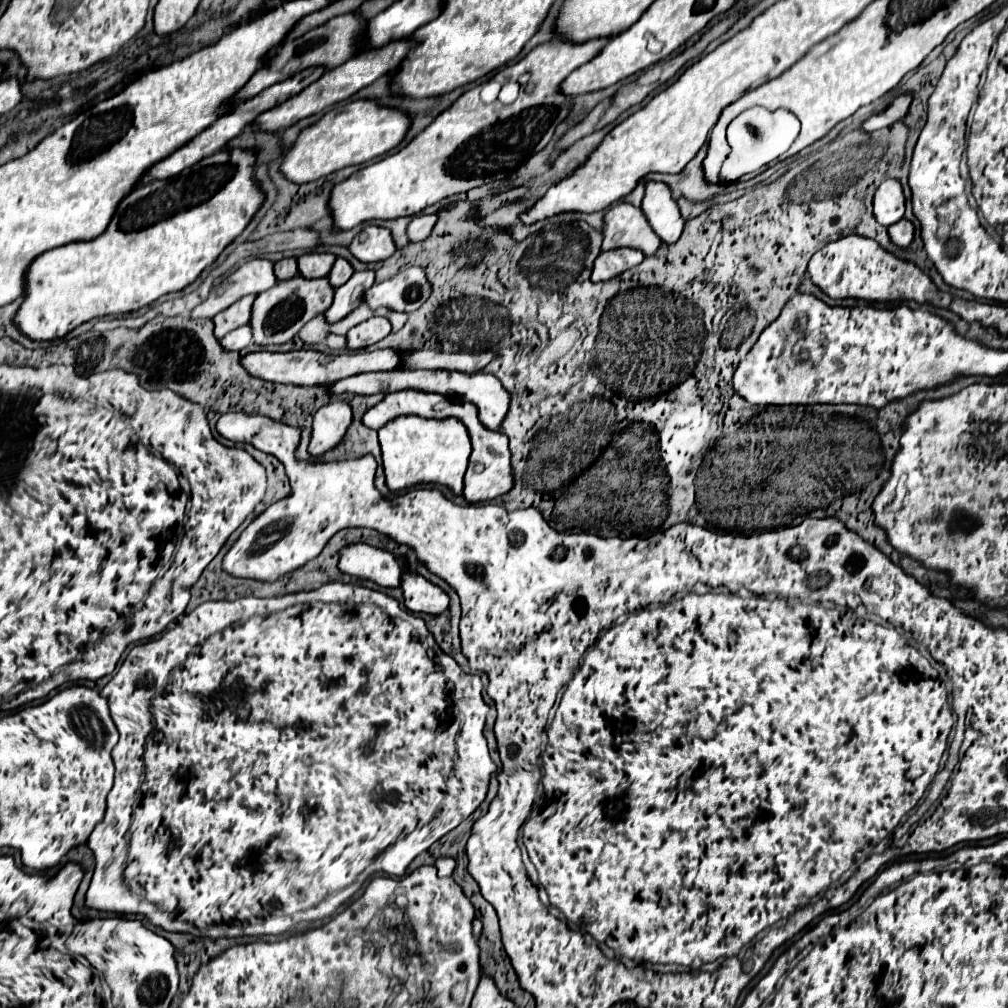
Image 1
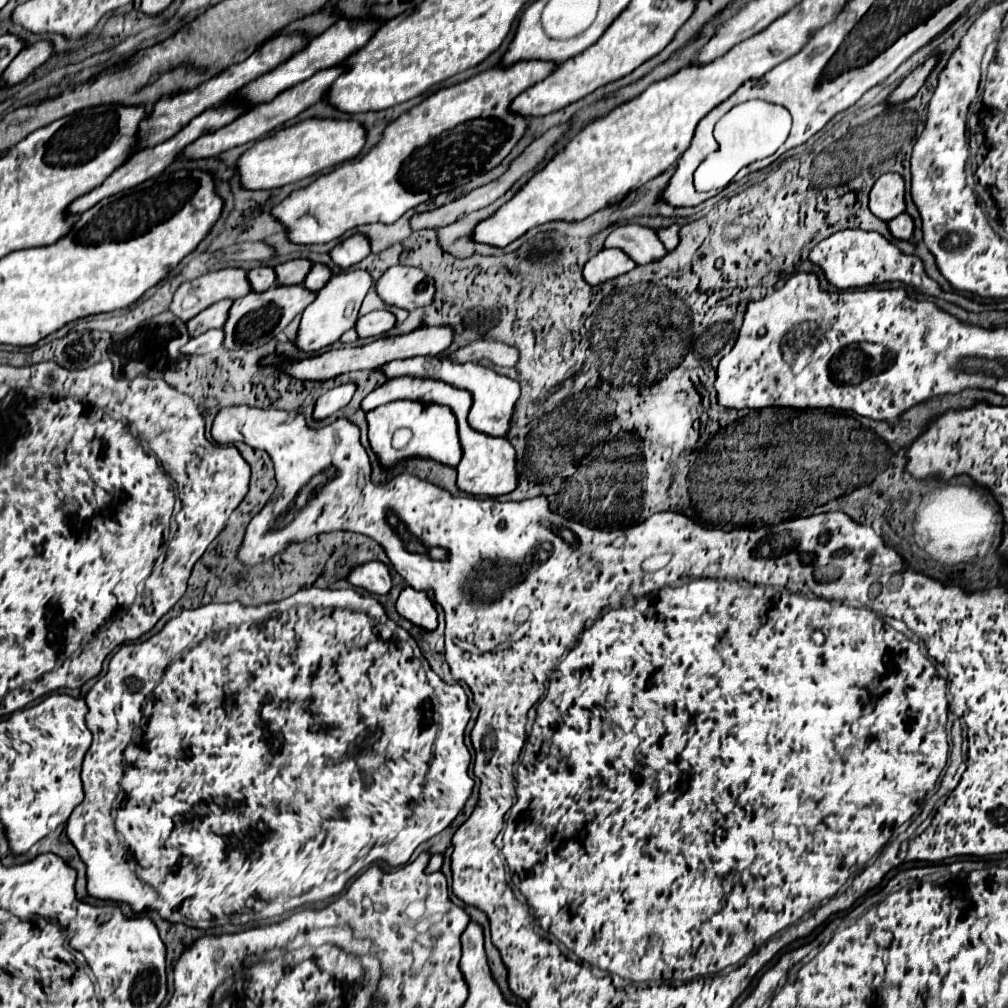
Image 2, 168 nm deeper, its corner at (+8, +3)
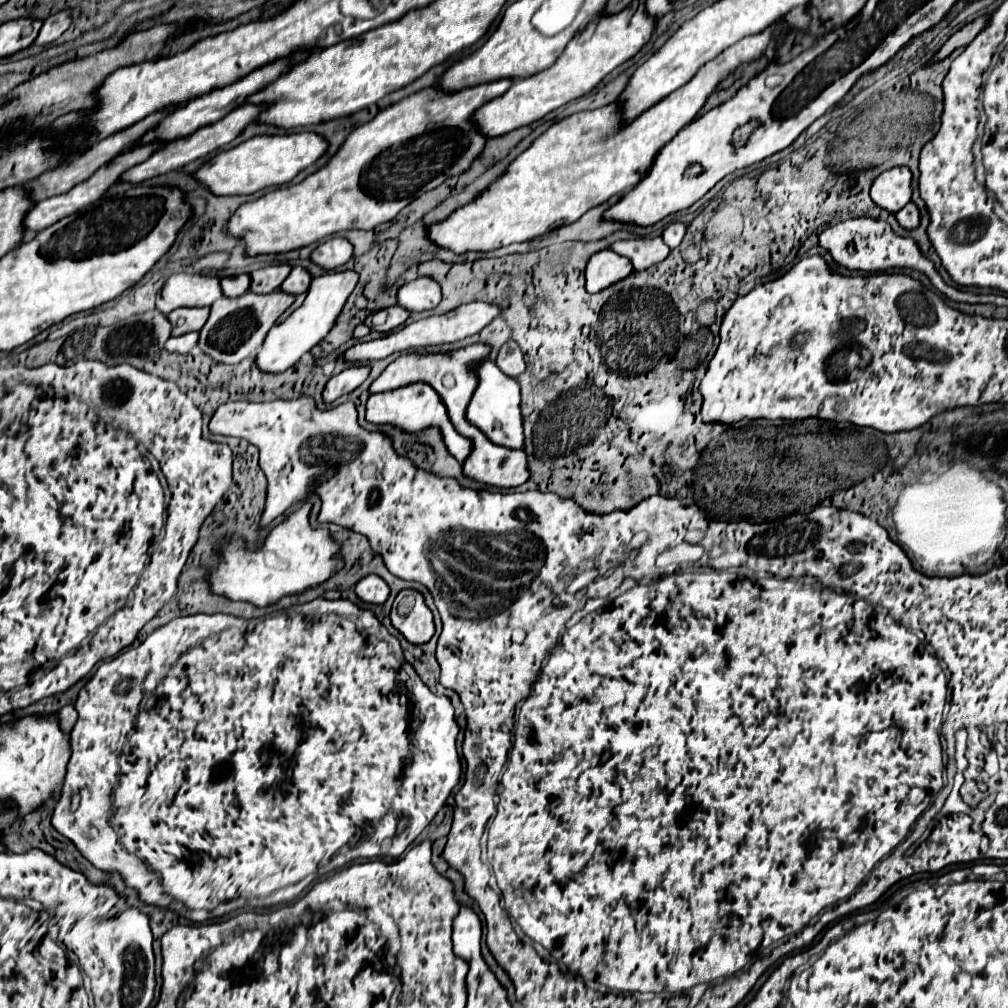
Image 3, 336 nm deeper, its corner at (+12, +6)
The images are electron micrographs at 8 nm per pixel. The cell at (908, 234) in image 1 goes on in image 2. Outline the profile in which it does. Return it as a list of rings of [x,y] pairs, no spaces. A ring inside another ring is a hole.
[[[902,213],[888,223],[888,229],[890,229],[892,237],[896,237],[896,239],[910,239],[912,231],[914,231],[914,221],[908,213]]]

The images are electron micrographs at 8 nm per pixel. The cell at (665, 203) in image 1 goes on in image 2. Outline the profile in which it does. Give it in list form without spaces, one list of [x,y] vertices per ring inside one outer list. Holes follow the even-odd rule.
[[[670,225],[670,227],[660,227],[656,233],[660,237],[660,241],[664,243],[664,247],[670,251],[678,245],[678,229],[680,225]]]

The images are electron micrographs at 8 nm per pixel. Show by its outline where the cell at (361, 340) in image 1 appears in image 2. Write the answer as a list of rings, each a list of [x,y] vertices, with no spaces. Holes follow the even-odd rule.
[[[372,311],[368,315],[362,315],[356,323],[356,333],[358,337],[376,337],[394,327],[396,319],[390,311]]]

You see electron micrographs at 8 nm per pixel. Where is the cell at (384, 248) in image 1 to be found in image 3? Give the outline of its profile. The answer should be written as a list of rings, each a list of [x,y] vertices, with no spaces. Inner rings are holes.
[[[344,238],[326,240],[310,254],[310,260],[324,270],[334,270],[346,264],[350,258],[352,258],[352,244]]]

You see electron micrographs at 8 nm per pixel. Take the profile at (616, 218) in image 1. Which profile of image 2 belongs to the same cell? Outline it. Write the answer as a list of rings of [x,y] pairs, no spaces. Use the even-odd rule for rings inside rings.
[[[636,223],[614,227],[612,233],[606,237],[604,247],[622,249],[638,265],[650,263],[654,259],[662,259],[666,255],[666,249],[660,243],[656,231],[644,225],[636,225]]]

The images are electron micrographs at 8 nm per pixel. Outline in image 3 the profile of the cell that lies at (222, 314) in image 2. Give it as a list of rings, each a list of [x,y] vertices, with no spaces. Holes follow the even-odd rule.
[[[178,308],[172,310],[166,318],[172,324],[172,334],[180,336],[186,332],[198,332],[206,318],[210,314],[210,308]]]

